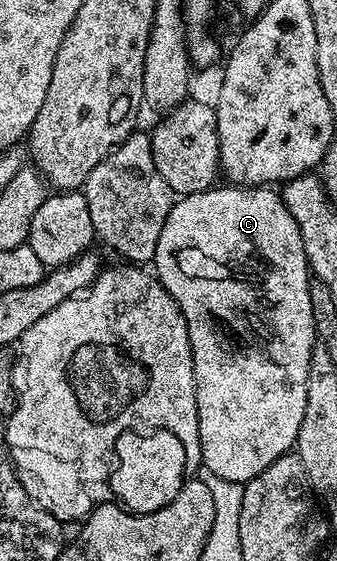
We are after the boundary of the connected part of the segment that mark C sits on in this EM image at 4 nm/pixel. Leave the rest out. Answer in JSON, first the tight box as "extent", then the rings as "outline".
{"extent":[152,186,316,486],"outline":[[[215,186],[207,192],[197,192],[191,196],[175,199],[172,210],[168,214],[168,222],[164,222],[164,230],[160,230],[160,242],[156,242],[152,272],[162,283],[164,290],[168,290],[170,297],[180,306],[188,326],[188,338],[194,359],[196,410],[198,411],[203,465],[208,470],[212,470],[212,474],[217,474],[220,478],[228,478],[228,482],[236,482],[244,486],[249,480],[256,478],[264,470],[268,470],[268,466],[272,466],[276,458],[287,455],[298,442],[300,422],[304,422],[304,406],[308,402],[308,362],[316,343],[312,322],[312,298],[310,297],[312,273],[306,263],[304,242],[300,238],[300,226],[296,226],[296,218],[292,218],[292,214],[288,212],[288,206],[273,187],[225,187]]]}

